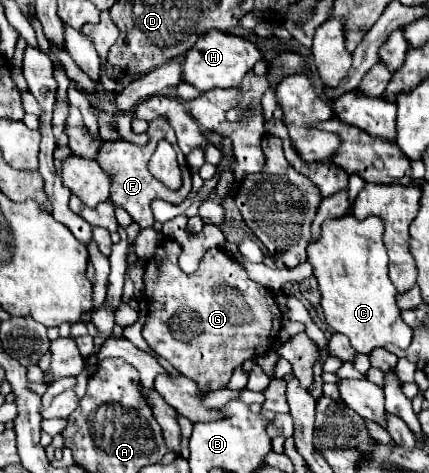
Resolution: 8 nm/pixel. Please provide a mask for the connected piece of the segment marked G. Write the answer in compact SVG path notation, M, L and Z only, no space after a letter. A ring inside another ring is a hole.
M164 239L154 257L146 263L144 283L148 301L148 319L142 327L142 337L146 343L164 359L168 359L176 371L190 377L202 393L224 389L232 377L232 371L242 365L244 359L258 359L276 341L276 333L282 327L282 313L272 297L272 293L260 283L252 281L242 265L238 265L222 249L208 249L200 261L198 271L184 273L178 265L182 247L178 241Z

